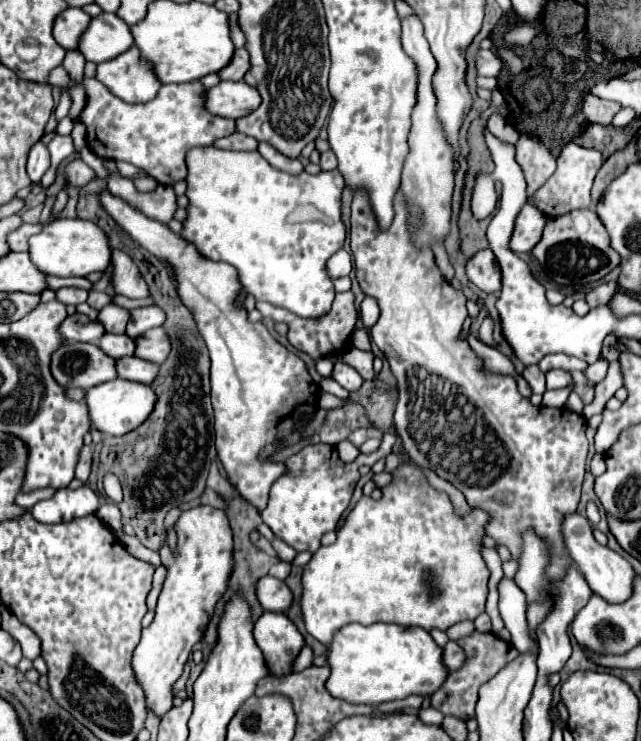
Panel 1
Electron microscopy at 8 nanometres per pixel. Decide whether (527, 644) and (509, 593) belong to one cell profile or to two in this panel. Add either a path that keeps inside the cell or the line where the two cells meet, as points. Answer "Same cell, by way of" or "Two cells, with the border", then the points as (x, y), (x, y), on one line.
Same cell, by way of (512, 619)

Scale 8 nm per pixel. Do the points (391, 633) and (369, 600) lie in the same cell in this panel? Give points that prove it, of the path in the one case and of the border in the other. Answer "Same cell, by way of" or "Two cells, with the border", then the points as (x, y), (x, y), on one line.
Two cells, with the border (327, 645), (332, 641), (336, 630), (353, 623), (363, 624), (364, 626), (380, 622), (394, 623), (405, 627), (420, 627), (430, 633)

